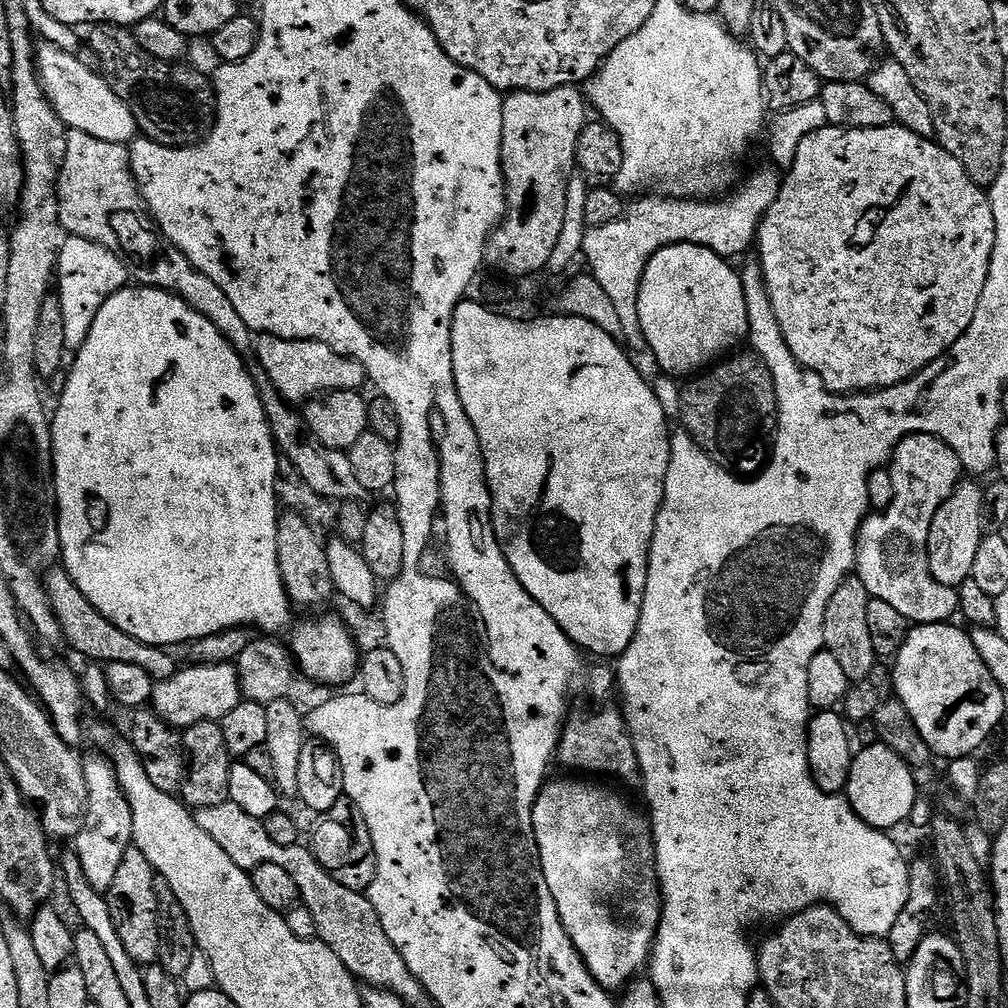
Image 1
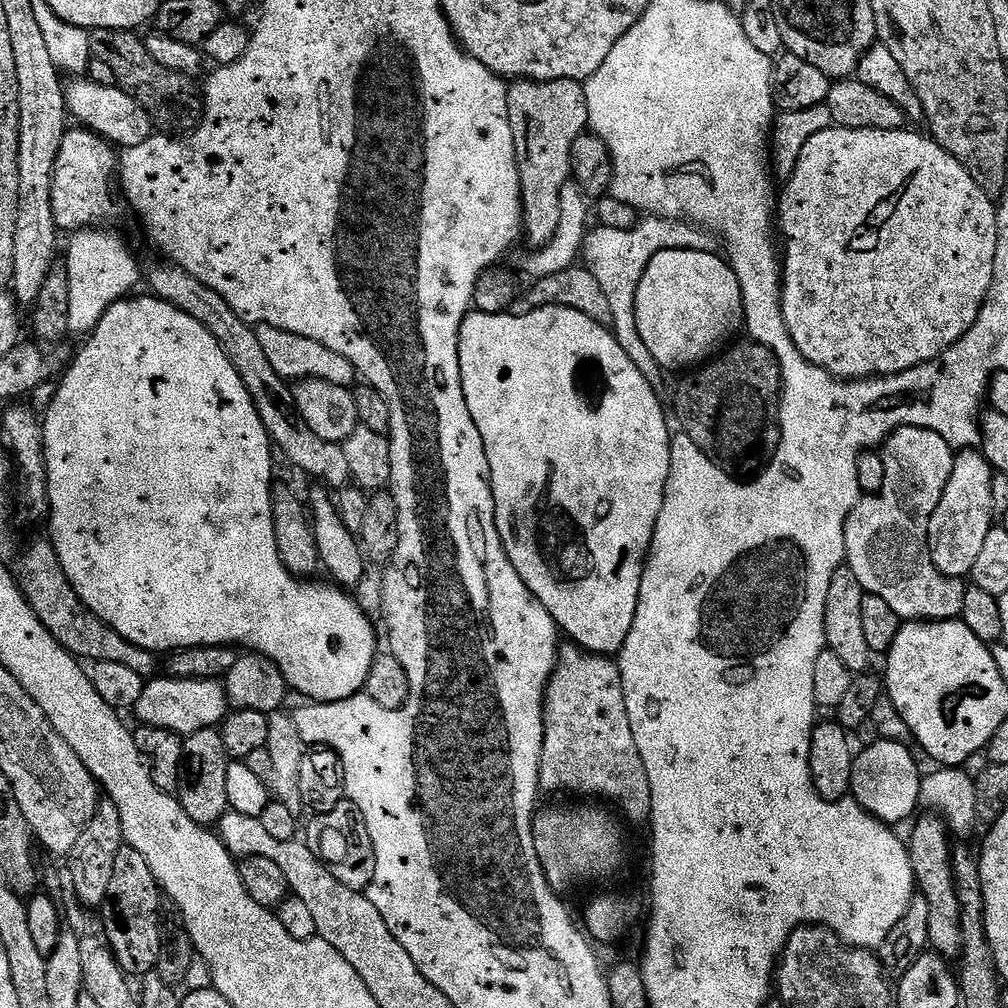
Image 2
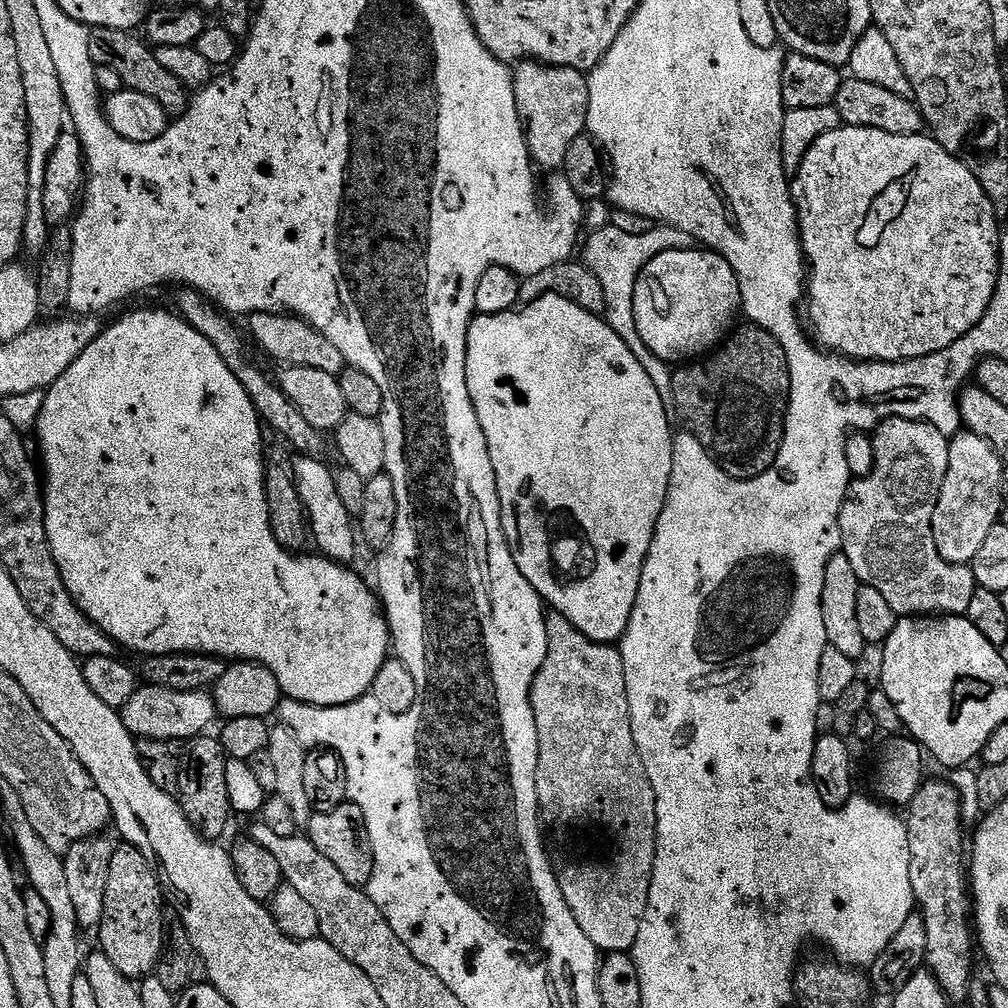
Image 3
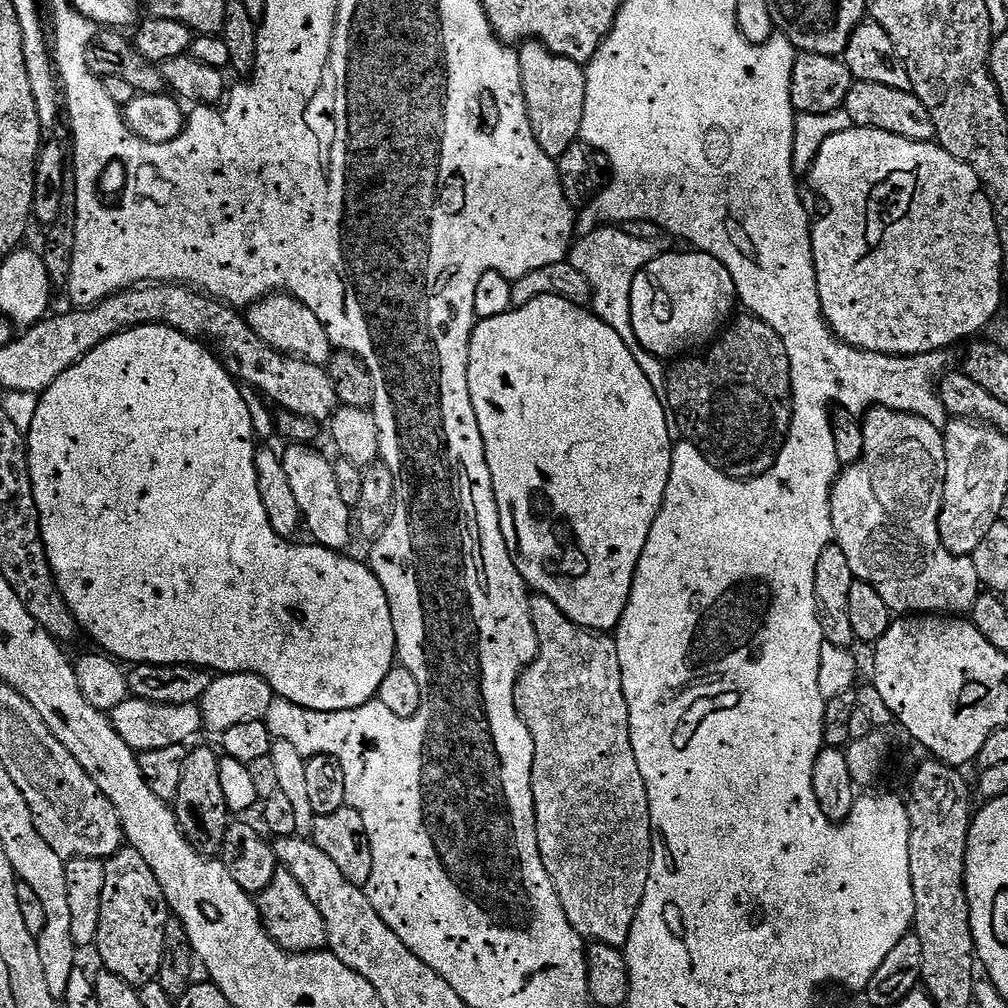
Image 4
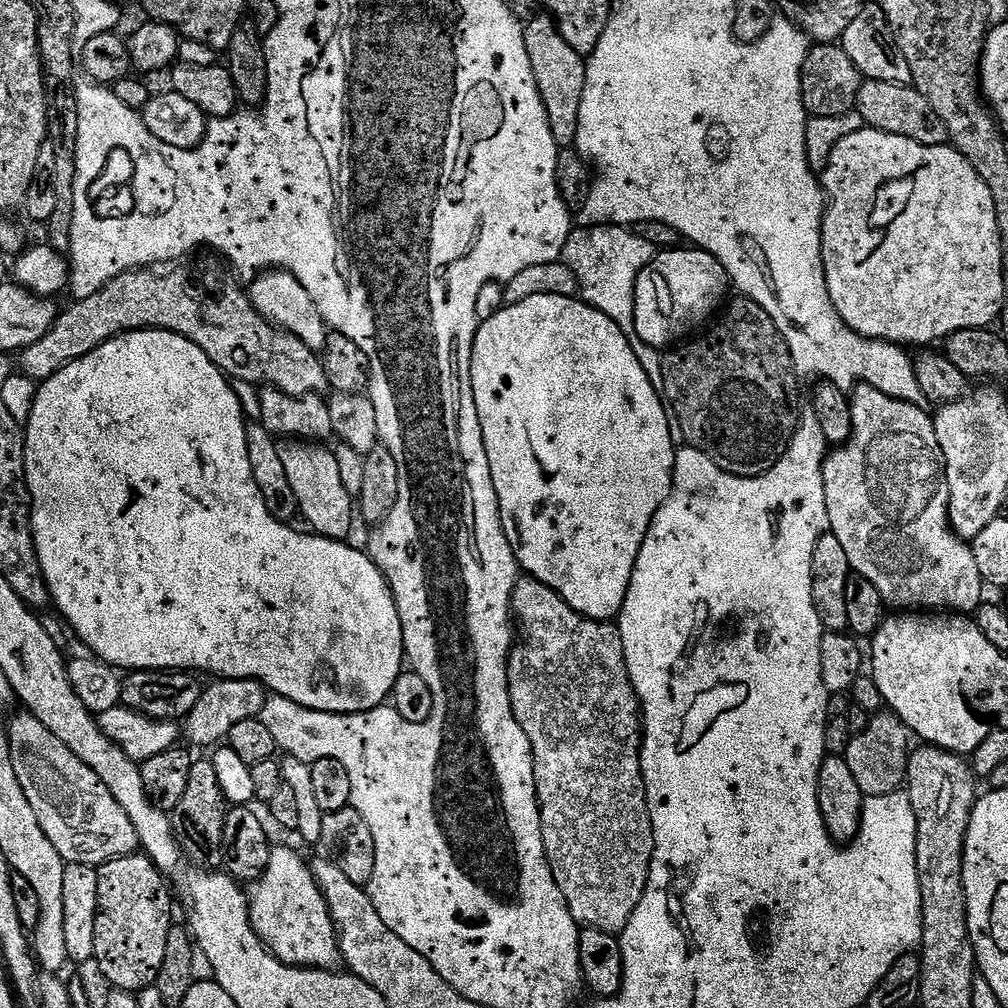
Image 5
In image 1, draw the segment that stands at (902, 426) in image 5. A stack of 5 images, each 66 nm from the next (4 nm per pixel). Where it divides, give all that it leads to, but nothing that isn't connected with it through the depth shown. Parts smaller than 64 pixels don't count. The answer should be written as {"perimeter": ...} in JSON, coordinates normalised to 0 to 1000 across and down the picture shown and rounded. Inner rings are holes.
{"perimeter":[[[907,431],[895,435],[895,438],[891,438],[891,442],[885,447],[883,457],[883,467],[887,474],[887,496],[883,498],[883,502],[875,510],[862,510],[858,512],[857,519],[853,521],[853,529],[849,531],[849,562],[848,570],[853,572],[854,577],[859,581],[862,592],[866,595],[874,595],[883,601],[887,601],[887,605],[891,605],[891,609],[895,609],[906,620],[911,619],[935,619],[945,614],[949,610],[952,601],[952,589],[947,583],[939,583],[935,581],[927,573],[927,569],[923,569],[923,558],[921,557],[921,531],[923,530],[923,522],[927,510],[931,510],[931,506],[935,502],[935,498],[938,498],[944,492],[944,487],[948,485],[949,480],[954,476],[954,465],[952,463],[952,455],[950,450],[946,450],[946,446],[942,446],[942,442],[938,442],[938,438],[935,438],[930,433],[923,431]]]}

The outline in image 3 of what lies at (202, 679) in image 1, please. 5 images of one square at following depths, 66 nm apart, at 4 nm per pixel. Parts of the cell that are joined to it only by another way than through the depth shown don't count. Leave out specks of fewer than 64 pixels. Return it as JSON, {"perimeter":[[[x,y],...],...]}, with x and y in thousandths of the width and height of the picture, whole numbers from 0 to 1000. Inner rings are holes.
{"perimeter":[[[136,682],[134,688],[119,706],[121,716],[129,728],[141,734],[174,734],[186,736],[203,729],[216,714],[214,695],[206,685],[178,687],[168,683]]]}

